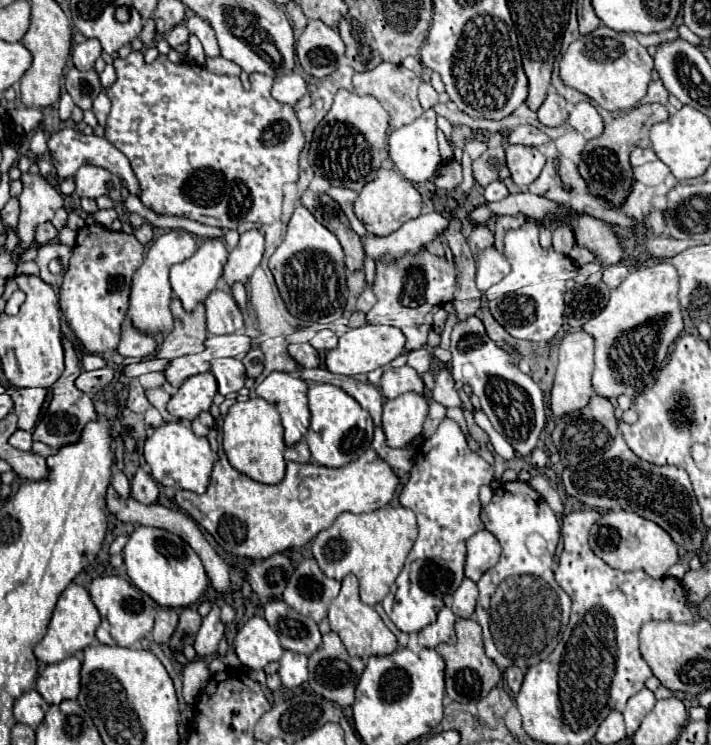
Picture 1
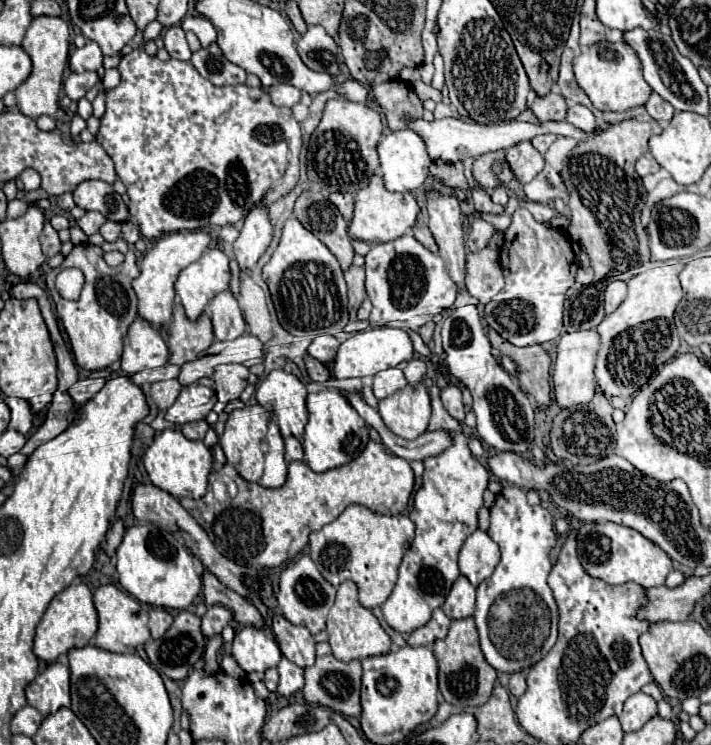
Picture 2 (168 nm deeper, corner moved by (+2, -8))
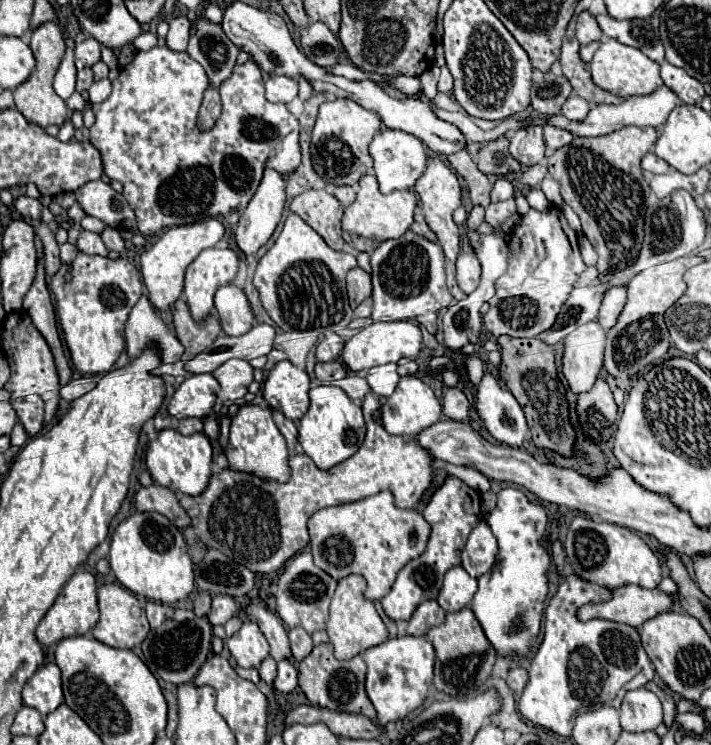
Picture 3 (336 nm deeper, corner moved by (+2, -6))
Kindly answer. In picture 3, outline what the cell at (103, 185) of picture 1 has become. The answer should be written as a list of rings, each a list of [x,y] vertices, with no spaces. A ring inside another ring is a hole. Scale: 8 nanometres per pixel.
[[[88,181],[80,189],[76,189],[74,195],[88,215],[102,219],[108,227],[130,231],[136,229],[136,217],[132,207],[124,199],[124,195],[116,193],[108,183]]]

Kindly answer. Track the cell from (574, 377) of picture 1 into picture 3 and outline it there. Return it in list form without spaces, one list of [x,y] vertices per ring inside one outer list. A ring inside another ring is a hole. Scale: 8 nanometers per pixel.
[[[590,321],[564,337],[562,375],[566,377],[572,393],[588,393],[602,371],[604,329]]]

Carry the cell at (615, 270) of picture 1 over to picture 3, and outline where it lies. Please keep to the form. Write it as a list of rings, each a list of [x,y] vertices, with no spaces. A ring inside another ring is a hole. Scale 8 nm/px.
[[[616,285],[616,287],[606,289],[606,293],[602,297],[600,311],[598,311],[598,323],[604,329],[614,327],[624,303],[626,303],[626,287],[624,285]]]

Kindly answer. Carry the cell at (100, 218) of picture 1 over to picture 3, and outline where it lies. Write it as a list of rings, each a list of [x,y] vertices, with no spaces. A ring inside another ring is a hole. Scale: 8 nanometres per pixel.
[[[106,227],[106,229],[102,231],[102,241],[106,243],[108,249],[114,249],[114,251],[118,251],[118,253],[124,251],[124,239],[120,237],[118,229],[110,229],[110,227]]]

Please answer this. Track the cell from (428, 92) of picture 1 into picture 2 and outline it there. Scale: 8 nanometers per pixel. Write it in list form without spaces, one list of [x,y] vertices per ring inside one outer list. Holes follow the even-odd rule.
[[[416,81],[416,83],[412,83],[412,89],[416,91],[416,95],[418,95],[422,101],[426,101],[426,99],[442,101],[442,93],[440,93],[438,89],[434,89],[432,85],[426,85],[426,83],[422,83],[422,81]]]

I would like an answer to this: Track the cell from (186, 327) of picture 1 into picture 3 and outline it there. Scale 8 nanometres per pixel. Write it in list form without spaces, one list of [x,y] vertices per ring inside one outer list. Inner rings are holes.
[[[178,299],[176,305],[174,305],[174,329],[176,329],[178,341],[186,349],[184,355],[182,355],[184,363],[190,361],[192,357],[196,357],[198,353],[206,351],[214,343],[218,333],[222,331],[216,313],[208,315],[206,321],[196,323],[190,317],[190,311],[188,311],[188,305],[186,305],[184,299]]]

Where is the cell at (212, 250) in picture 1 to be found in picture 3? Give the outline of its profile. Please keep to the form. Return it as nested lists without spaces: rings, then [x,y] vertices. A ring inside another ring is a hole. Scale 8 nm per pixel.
[[[212,247],[190,263],[184,277],[184,295],[194,321],[204,321],[214,307],[216,289],[232,283],[236,273],[238,255],[232,249]]]

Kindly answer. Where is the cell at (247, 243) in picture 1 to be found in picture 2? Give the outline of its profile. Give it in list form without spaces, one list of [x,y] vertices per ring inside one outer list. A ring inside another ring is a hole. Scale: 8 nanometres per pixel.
[[[256,205],[244,219],[238,239],[234,241],[234,255],[240,269],[252,267],[268,249],[272,241],[272,223],[266,205]]]

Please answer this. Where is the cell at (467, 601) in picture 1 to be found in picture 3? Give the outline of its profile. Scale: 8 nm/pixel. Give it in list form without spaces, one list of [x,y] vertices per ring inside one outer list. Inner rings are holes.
[[[452,567],[444,577],[444,587],[438,597],[438,605],[446,613],[460,611],[468,607],[476,593],[476,579],[470,577],[464,567]]]

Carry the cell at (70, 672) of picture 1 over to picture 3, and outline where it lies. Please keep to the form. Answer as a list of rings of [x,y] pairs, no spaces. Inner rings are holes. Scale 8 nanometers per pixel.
[[[54,663],[42,665],[26,681],[24,691],[22,691],[22,699],[24,699],[24,705],[40,711],[42,717],[52,713],[60,703],[64,703],[62,677],[60,677],[58,665],[54,665]]]

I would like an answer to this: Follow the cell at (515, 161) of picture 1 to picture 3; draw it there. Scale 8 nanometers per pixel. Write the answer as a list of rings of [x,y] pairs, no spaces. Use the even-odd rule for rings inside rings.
[[[530,125],[526,129],[518,129],[510,137],[510,155],[522,165],[536,165],[544,159],[544,139],[542,127]]]

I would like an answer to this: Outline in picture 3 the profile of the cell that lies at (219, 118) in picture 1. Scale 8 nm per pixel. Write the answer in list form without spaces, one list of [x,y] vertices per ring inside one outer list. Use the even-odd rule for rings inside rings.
[[[154,47],[150,51],[138,51],[134,55],[134,59],[120,69],[118,79],[112,81],[112,95],[98,105],[92,105],[92,111],[96,115],[96,123],[90,127],[90,143],[100,151],[102,155],[102,163],[104,163],[104,173],[116,181],[120,181],[124,185],[124,197],[130,203],[130,207],[136,211],[136,221],[138,221],[138,231],[146,237],[154,237],[158,235],[162,229],[166,227],[174,227],[174,225],[190,225],[190,223],[198,223],[204,221],[206,217],[222,217],[230,211],[236,211],[240,205],[242,209],[248,205],[250,197],[254,197],[260,181],[262,181],[262,173],[266,169],[266,161],[274,155],[276,143],[280,135],[286,135],[294,129],[298,129],[298,119],[286,109],[284,103],[270,103],[264,97],[264,79],[262,79],[262,71],[258,69],[258,65],[254,61],[248,61],[246,65],[236,65],[234,73],[230,79],[226,79],[220,85],[220,97],[222,97],[222,115],[218,117],[218,121],[214,123],[212,129],[202,131],[198,127],[198,109],[202,103],[202,93],[208,89],[208,77],[202,69],[200,63],[196,63],[188,53],[176,53],[168,47]]]

